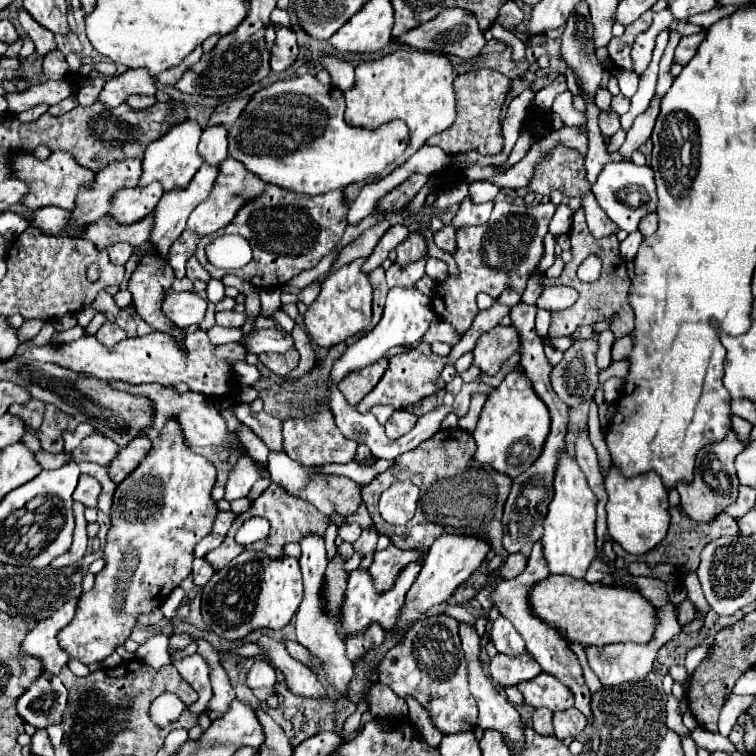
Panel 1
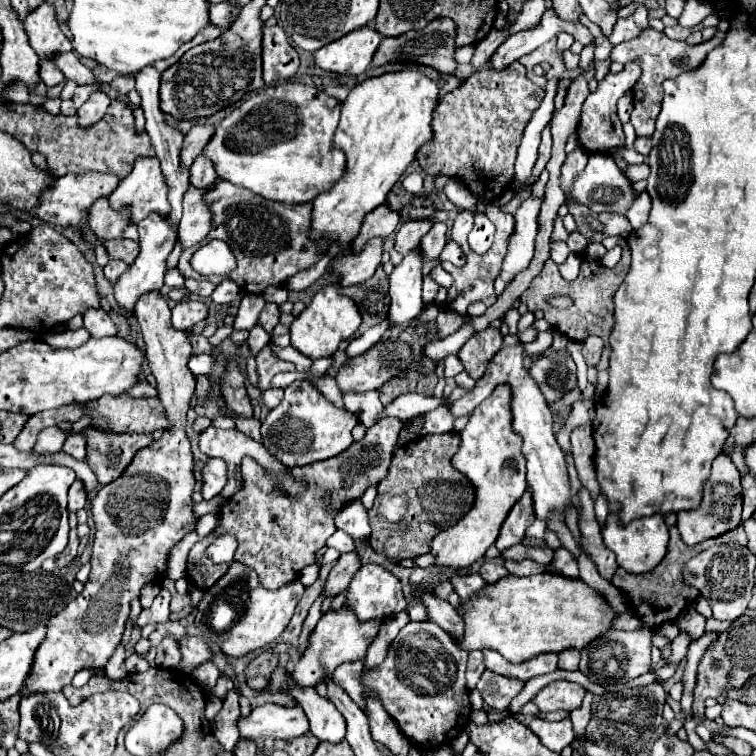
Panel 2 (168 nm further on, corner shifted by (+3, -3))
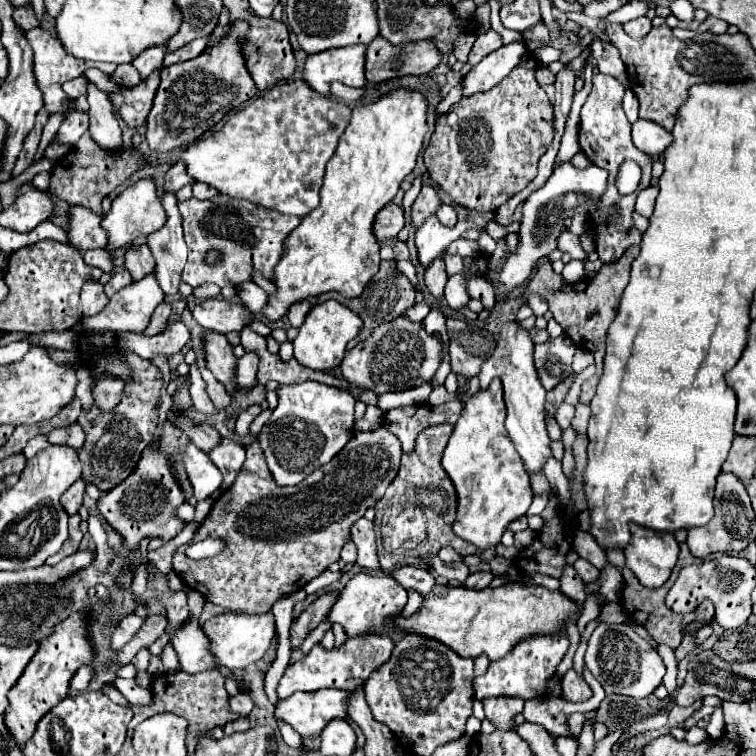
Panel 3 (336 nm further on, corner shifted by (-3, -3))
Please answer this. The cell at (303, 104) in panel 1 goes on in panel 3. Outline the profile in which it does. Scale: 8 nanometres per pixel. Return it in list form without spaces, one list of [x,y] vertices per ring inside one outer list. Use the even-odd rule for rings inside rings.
[[[301,80],[277,84],[259,94],[243,108],[239,108],[221,130],[203,138],[197,146],[187,148],[179,158],[187,164],[187,172],[199,180],[215,186],[221,194],[243,198],[253,204],[273,208],[281,214],[305,216],[319,206],[319,192],[325,176],[325,164],[333,156],[335,138],[343,134],[349,124],[351,108],[331,96],[311,92],[311,86]]]

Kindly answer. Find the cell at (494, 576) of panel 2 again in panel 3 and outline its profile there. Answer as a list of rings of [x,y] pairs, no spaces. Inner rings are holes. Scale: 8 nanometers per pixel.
[[[477,570],[477,572],[471,572],[469,578],[465,580],[465,586],[467,588],[487,588],[493,580],[493,574],[491,572],[483,572],[483,570]]]

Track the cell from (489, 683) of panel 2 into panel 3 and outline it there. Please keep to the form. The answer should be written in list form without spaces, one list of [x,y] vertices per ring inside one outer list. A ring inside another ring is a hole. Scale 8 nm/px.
[[[485,698],[485,718],[491,720],[499,730],[511,730],[511,718],[523,710],[521,698]]]

